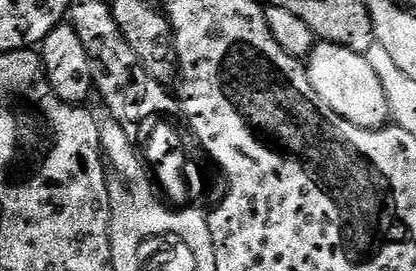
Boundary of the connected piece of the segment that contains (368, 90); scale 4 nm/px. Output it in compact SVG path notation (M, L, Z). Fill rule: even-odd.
M320 41L313 44L306 58L306 68L309 90L329 114L346 119L363 129L383 129L389 124L386 91L382 91L382 83L378 75L374 75L374 67L370 67L365 54L343 49L329 41Z

